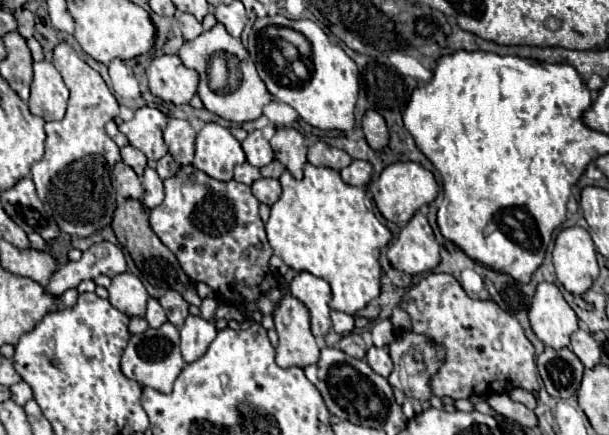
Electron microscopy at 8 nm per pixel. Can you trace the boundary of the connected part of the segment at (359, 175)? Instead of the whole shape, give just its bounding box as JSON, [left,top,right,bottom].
[341,160,373,188]

